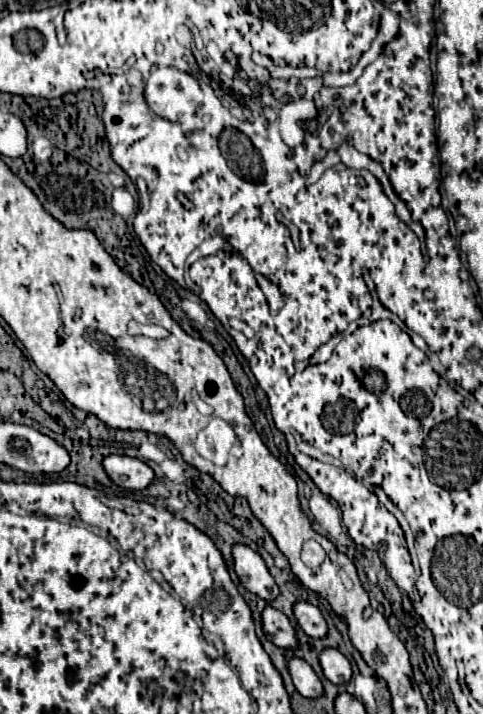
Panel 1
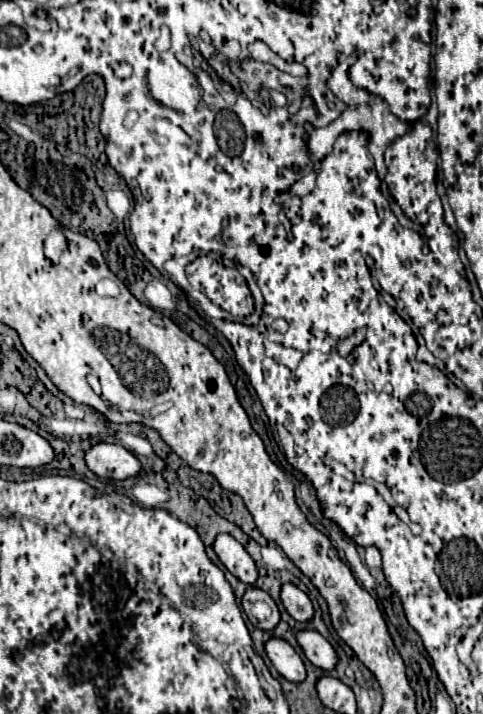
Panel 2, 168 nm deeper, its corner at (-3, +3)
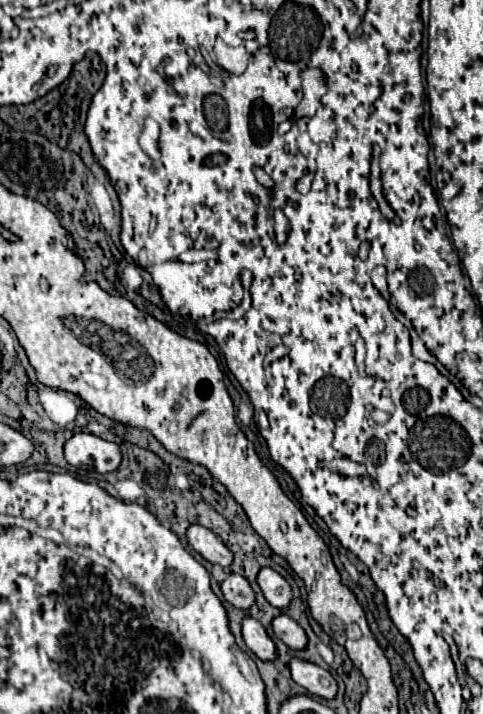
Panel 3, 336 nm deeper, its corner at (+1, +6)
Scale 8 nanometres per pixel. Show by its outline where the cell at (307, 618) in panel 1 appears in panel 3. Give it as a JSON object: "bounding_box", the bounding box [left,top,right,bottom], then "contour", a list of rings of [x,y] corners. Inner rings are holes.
{"bounding_box":[258,568,294,610],"contour":[[[262,568],[260,570],[260,576],[258,576],[258,584],[266,596],[266,600],[280,608],[280,610],[286,610],[294,598],[292,594],[292,588],[290,584],[272,568]]]}

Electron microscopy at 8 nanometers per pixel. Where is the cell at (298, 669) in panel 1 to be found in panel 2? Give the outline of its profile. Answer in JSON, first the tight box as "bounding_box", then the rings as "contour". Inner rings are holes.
{"bounding_box":[264,637,306,683],"contour":[[[270,637],[264,643],[264,649],[266,649],[268,659],[272,661],[272,665],[276,667],[276,671],[282,677],[286,677],[288,681],[294,681],[294,683],[306,679],[306,669],[304,669],[304,663],[302,663],[300,655],[284,639]]]}

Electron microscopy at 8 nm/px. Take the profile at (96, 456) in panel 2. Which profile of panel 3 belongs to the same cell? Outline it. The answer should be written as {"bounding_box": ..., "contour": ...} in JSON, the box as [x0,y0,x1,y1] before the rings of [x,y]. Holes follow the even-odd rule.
{"bounding_box":[64,432,122,472],"contour":[[[86,432],[72,436],[64,444],[64,456],[72,466],[92,466],[98,472],[114,472],[122,464],[118,444]]]}

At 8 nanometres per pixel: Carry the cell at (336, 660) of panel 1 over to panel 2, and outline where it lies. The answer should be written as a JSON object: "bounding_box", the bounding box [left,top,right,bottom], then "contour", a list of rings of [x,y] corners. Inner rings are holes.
{"bounding_box":[296,629,338,671],"contour":[[[310,629],[308,631],[298,631],[296,641],[298,641],[298,645],[302,647],[306,659],[312,665],[316,665],[324,671],[330,671],[330,669],[336,667],[336,661],[338,661],[336,651],[332,649],[332,645],[318,631],[310,631]]]}

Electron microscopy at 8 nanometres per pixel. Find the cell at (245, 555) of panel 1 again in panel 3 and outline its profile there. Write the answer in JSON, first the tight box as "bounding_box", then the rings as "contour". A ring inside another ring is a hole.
{"bounding_box":[186,524,234,568],"contour":[[[194,524],[194,526],[188,528],[186,536],[188,536],[190,546],[192,546],[202,558],[206,558],[208,562],[220,564],[220,566],[224,566],[224,568],[232,564],[232,560],[234,560],[232,550],[230,550],[212,530],[208,530],[208,528],[200,526],[200,524]]]}

